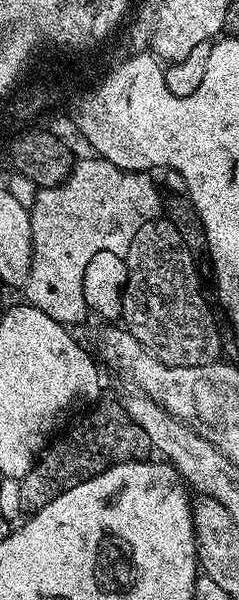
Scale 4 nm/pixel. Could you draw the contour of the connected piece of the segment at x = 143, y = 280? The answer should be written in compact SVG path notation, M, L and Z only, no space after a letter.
M167 218L138 228L124 255L127 280L122 295L123 327L168 367L202 367L222 354L222 337L202 292L198 262Z

